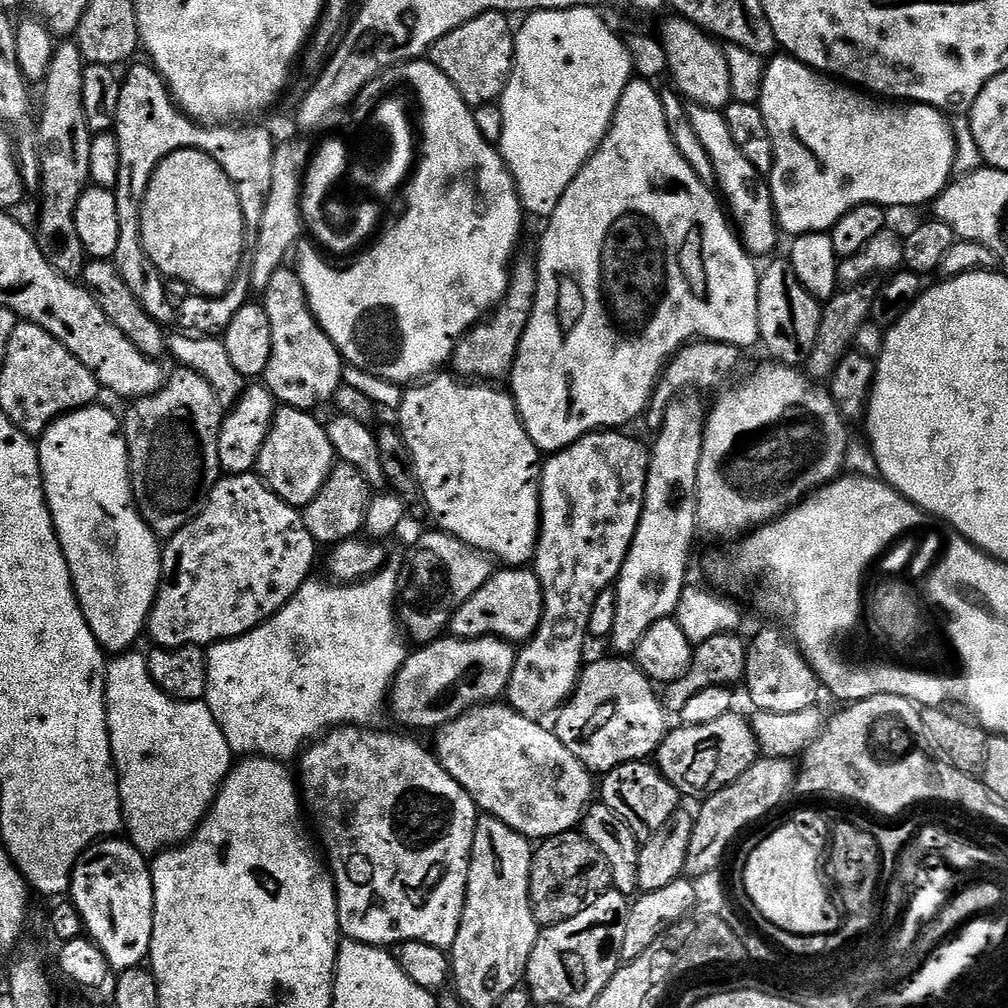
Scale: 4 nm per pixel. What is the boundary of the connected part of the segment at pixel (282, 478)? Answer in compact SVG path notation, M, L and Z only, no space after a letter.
M277 407L270 434L256 459L260 479L274 494L301 510L322 490L334 463L327 427L314 417L300 408Z

